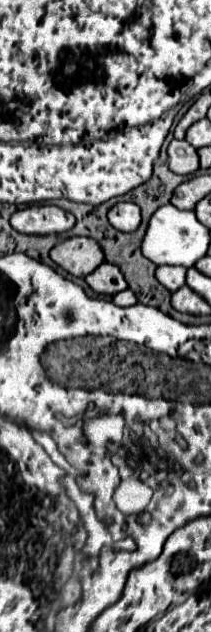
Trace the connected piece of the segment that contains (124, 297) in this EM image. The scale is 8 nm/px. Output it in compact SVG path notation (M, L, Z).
M125 289L125 291L121 291L121 293L117 293L117 295L113 297L113 303L119 305L119 307L135 305L135 303L137 303L137 297L135 297L135 293L131 293L129 289Z

